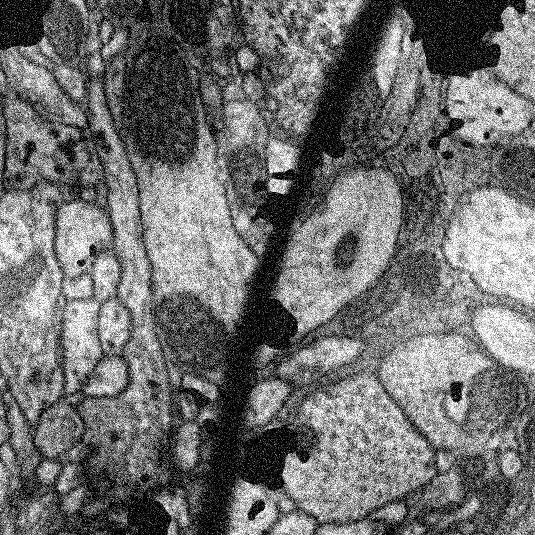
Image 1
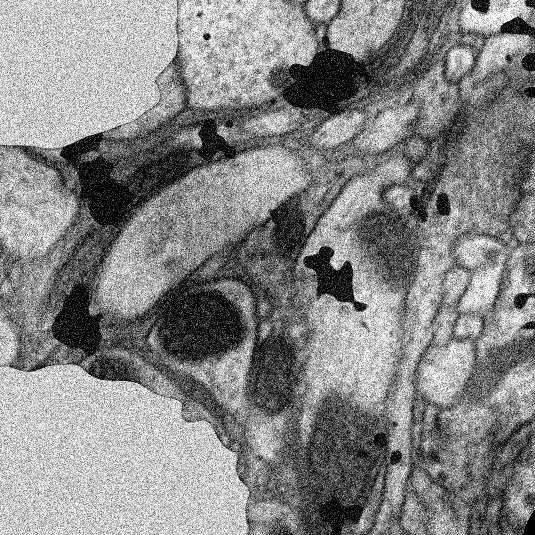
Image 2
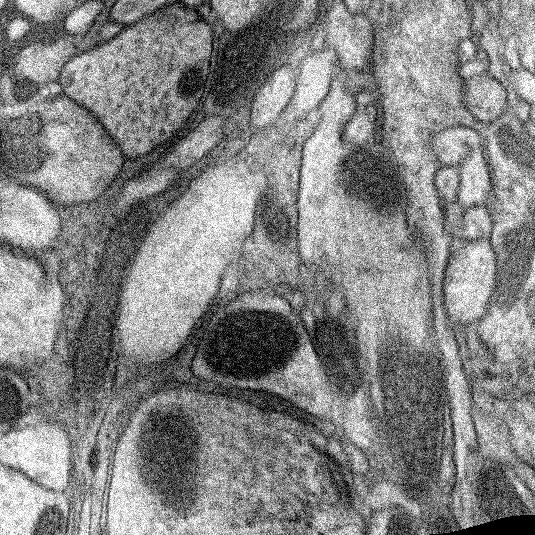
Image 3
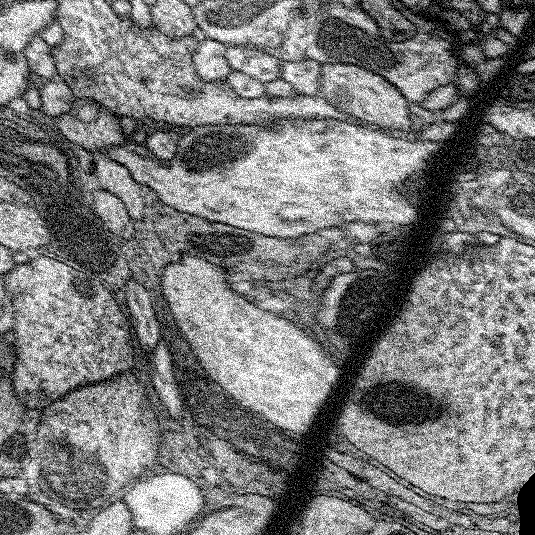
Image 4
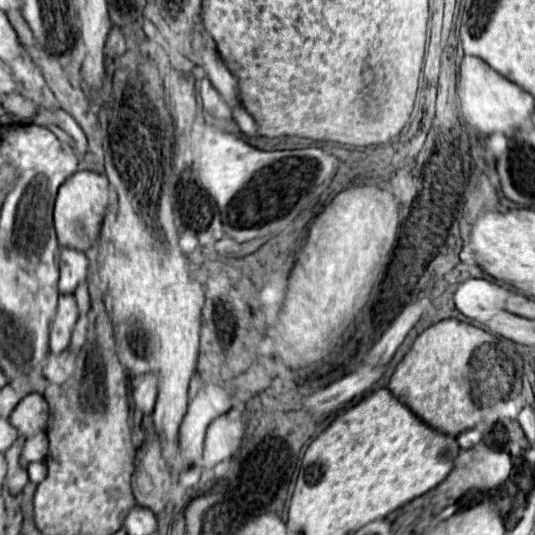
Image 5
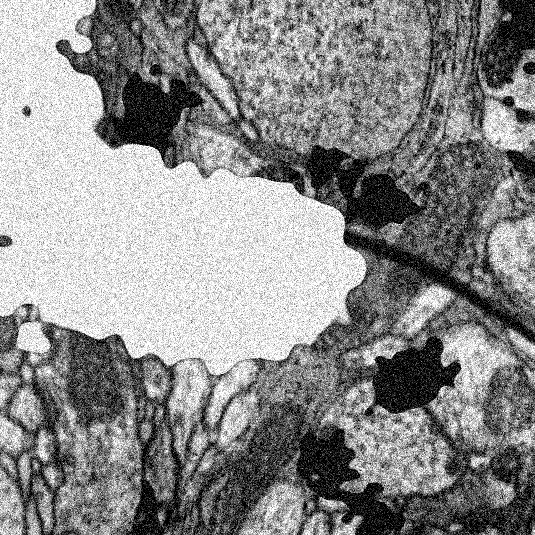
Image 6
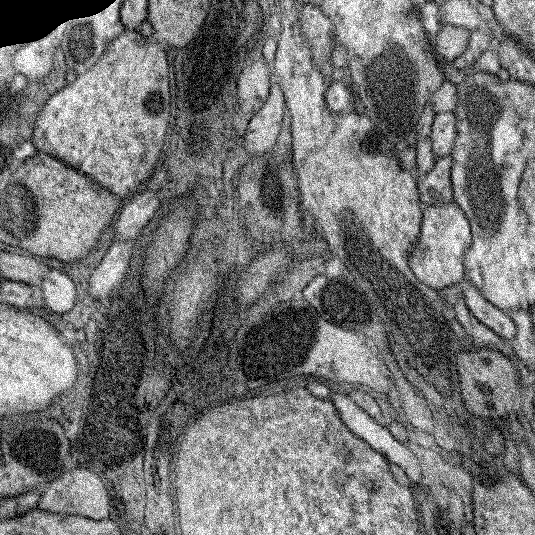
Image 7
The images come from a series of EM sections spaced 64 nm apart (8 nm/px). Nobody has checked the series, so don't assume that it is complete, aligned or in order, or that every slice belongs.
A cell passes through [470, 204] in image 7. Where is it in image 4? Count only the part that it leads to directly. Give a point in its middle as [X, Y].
[302, 5]

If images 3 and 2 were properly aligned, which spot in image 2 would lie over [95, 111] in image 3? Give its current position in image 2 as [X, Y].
[184, 49]

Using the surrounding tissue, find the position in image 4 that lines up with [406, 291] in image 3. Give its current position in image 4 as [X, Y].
[372, 160]

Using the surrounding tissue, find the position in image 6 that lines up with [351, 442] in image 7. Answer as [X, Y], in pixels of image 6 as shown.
[236, 73]

